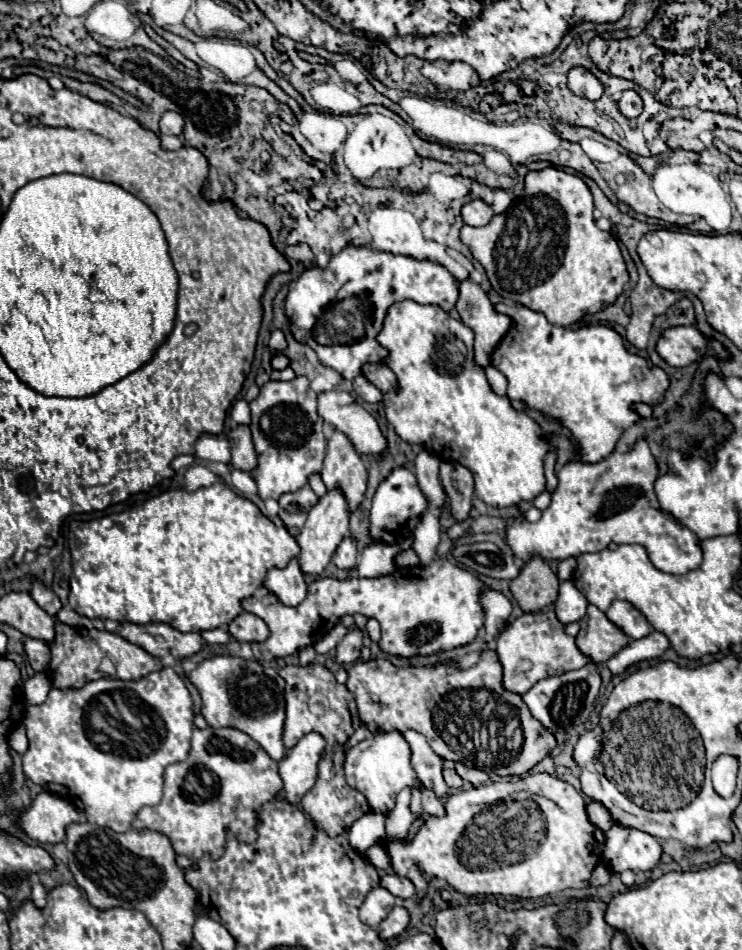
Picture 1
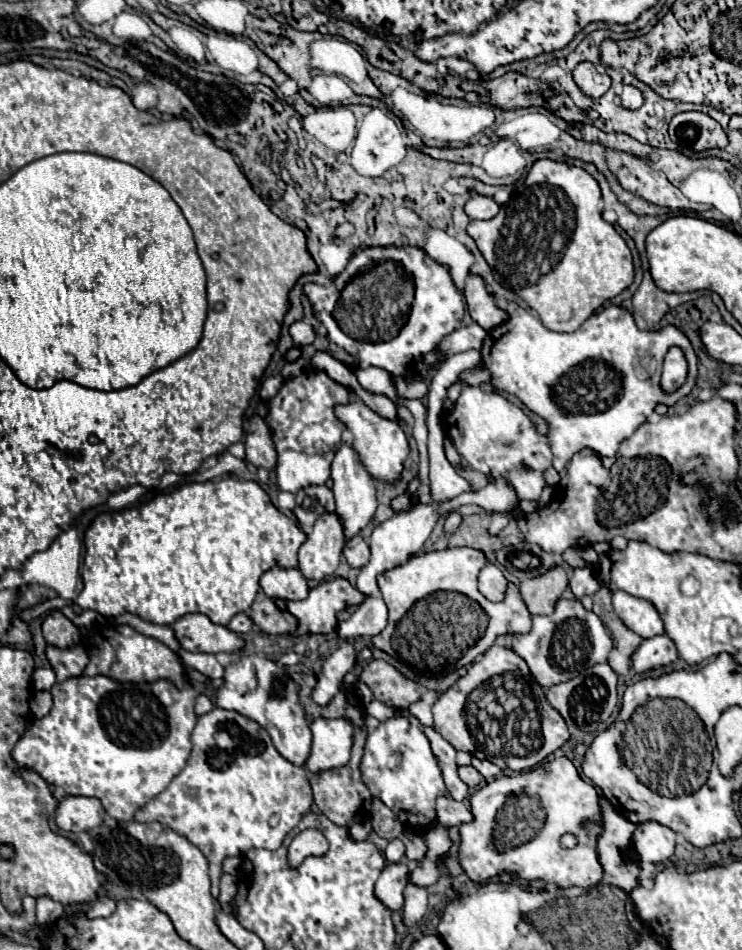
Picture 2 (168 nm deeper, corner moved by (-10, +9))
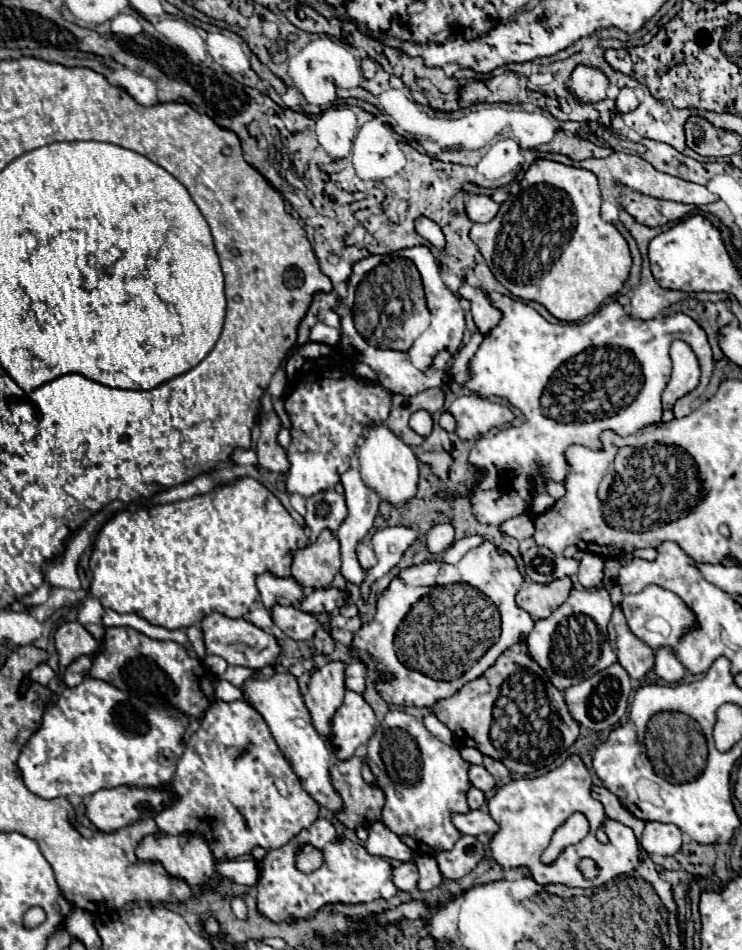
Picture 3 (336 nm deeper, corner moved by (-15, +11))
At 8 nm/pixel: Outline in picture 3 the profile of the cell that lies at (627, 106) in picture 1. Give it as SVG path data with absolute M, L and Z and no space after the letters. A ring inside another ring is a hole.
M623 87L621 93L619 93L619 97L615 99L615 105L617 105L619 113L629 113L629 111L633 111L639 105L639 99L637 99L637 95L635 95L633 89Z

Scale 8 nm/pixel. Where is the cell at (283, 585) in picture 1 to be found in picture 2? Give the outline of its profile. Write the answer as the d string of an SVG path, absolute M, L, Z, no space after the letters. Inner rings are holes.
M272 567L260 577L260 587L264 595L272 599L298 601L308 595L308 581L302 577L298 569L280 569Z

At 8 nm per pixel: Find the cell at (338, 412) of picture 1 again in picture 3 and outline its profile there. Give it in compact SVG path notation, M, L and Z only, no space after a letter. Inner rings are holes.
M369 425L365 429L365 439L359 447L359 469L363 481L377 491L377 495L393 505L403 505L417 491L417 457L409 445L403 443L399 435L395 435L387 425Z

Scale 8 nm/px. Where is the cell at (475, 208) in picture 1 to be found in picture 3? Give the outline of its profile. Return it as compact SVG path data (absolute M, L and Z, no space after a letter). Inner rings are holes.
M471 195L469 201L465 203L465 211L467 211L471 221L475 221L475 223L487 223L487 221L491 221L497 215L499 205L491 197Z

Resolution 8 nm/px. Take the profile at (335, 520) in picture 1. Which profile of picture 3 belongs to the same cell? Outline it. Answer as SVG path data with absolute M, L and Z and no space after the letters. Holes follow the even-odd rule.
M323 529L317 541L309 543L305 549L299 549L293 557L291 577L297 579L303 587L329 587L335 573L341 569L341 551L339 539L333 531Z

